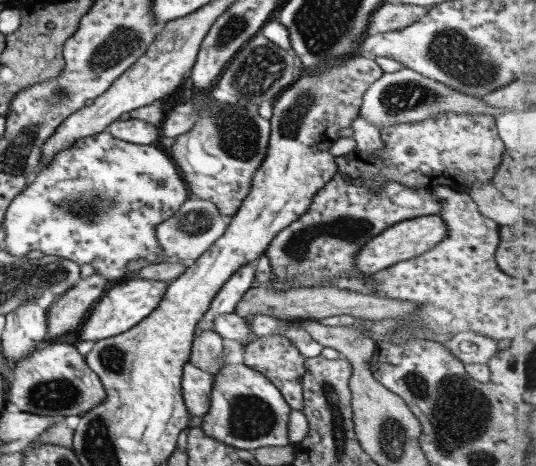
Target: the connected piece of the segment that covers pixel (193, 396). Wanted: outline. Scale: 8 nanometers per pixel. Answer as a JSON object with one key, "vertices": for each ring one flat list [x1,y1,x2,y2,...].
{"vertices":[[191,361,183,367,181,388,190,419,202,418,207,413,211,402,213,377,209,371,196,367]]}

